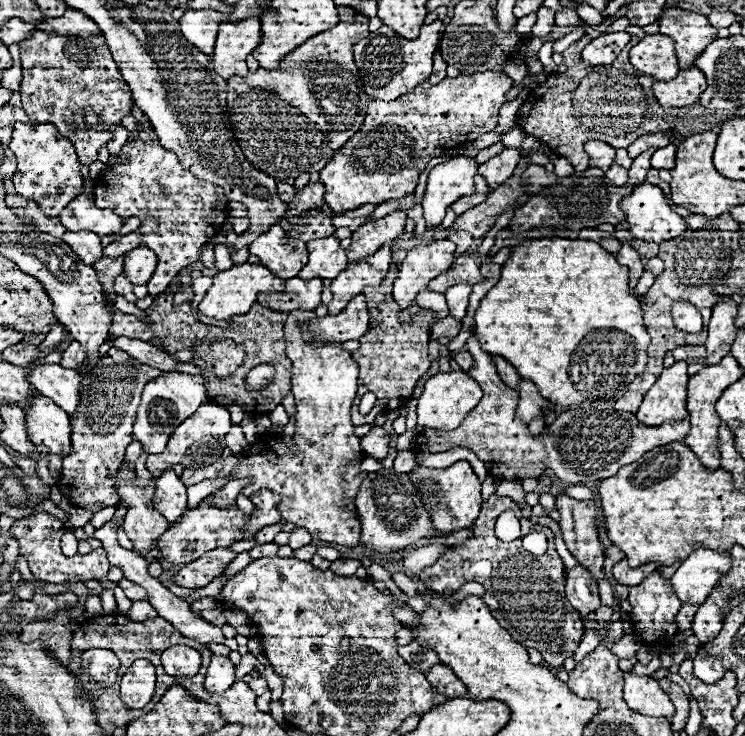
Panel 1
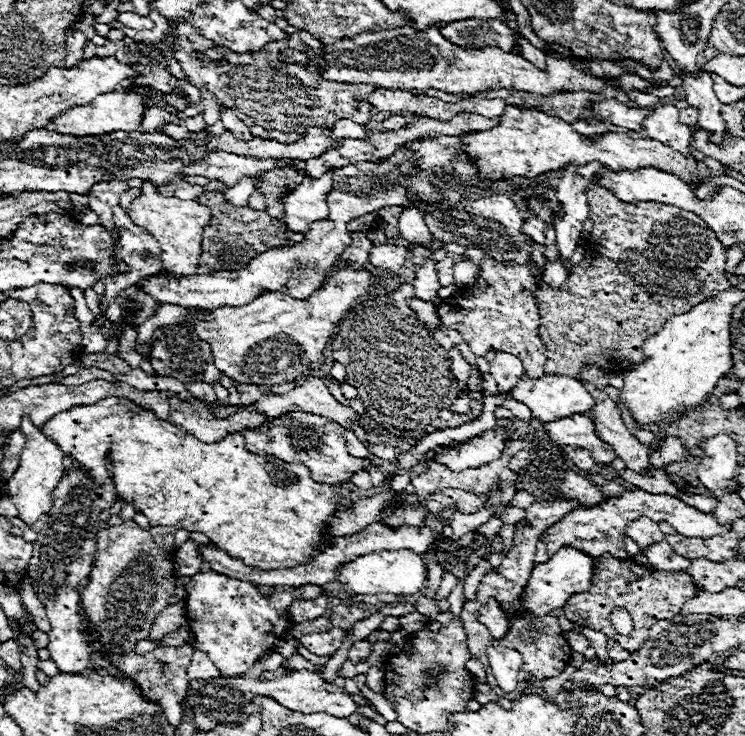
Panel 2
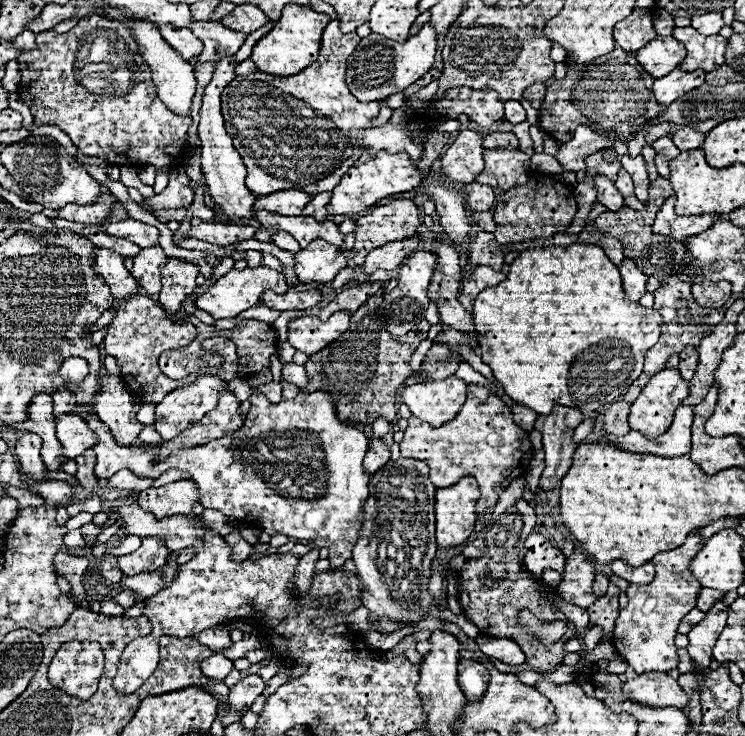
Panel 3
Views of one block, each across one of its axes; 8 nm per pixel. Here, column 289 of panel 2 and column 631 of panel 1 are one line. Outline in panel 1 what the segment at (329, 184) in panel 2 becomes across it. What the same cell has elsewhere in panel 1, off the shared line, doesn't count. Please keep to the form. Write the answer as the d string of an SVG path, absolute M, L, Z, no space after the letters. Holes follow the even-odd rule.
M640 184L622 200L620 208L626 212L630 232L638 240L660 244L688 230L686 220L672 210L664 192L652 184Z

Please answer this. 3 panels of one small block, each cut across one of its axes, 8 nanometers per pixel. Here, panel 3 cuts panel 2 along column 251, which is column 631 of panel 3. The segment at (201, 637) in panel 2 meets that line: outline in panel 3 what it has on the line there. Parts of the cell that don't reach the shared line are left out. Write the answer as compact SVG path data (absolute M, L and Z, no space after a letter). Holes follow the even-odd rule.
M692 530L686 536L682 546L662 552L662 554L656 554L652 558L652 562L656 566L656 576L650 584L646 584L646 586L630 584L628 586L628 590L626 590L628 604L618 614L612 644L618 652L618 656L630 668L634 668L636 674L644 674L648 670L668 672L678 666L674 636L678 634L680 620L692 608L696 608L696 598L702 590L700 582L696 582L696 578L688 570L692 558L700 552L700 546L704 546L700 530Z

